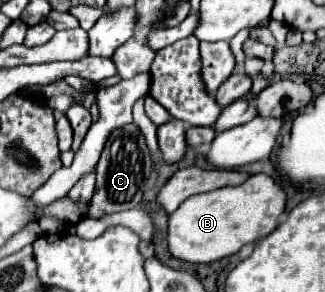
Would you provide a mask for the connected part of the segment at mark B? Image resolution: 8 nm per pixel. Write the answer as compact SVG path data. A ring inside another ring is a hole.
M267 174L249 176L243 184L233 188L219 188L215 192L187 198L167 220L167 250L173 258L205 264L231 256L241 246L257 242L271 234L277 218L285 210L285 192Z

